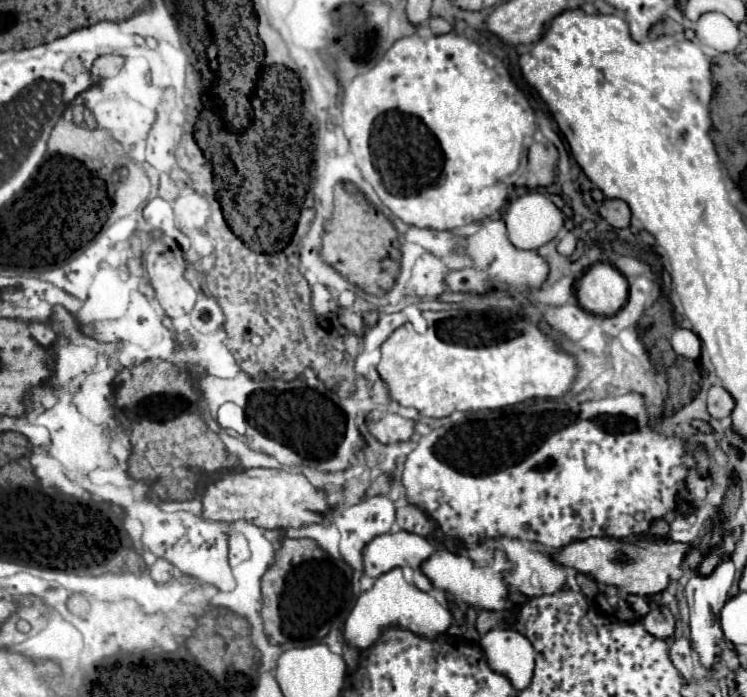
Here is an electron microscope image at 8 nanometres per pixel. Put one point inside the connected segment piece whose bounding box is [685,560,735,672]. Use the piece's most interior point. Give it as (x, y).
(705, 596)

